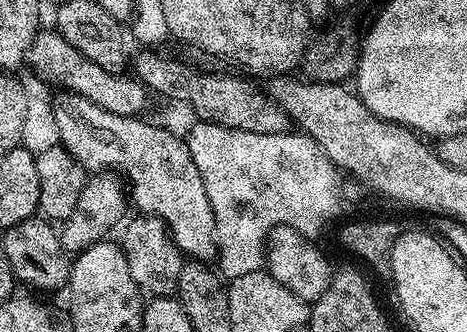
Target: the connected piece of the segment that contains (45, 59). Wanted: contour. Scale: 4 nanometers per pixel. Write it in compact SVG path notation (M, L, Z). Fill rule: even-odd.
M44 27L37 32L34 48L30 53L30 61L36 64L32 64L35 74L48 86L82 95L86 99L90 99L90 103L119 117L132 119L143 114L140 112L143 111L148 97L150 98L149 90L145 89L135 76L111 73L98 67L98 63L86 59L86 55L82 55L82 51L74 48L62 34L57 33L52 27L48 27L48 29Z

